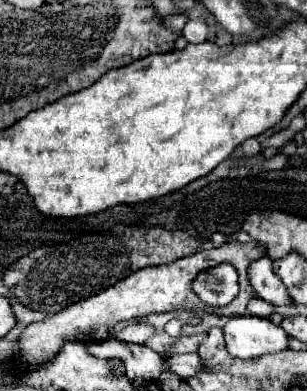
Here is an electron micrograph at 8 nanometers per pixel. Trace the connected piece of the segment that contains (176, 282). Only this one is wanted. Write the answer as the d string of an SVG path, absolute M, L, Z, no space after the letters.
M228 241L224 243L220 249L206 249L206 251L198 251L190 257L182 257L176 259L174 263L168 265L158 265L158 267L144 267L136 273L132 273L130 277L110 285L108 289L90 295L70 307L66 307L64 311L50 315L44 321L32 323L28 327L24 327L24 333L20 337L20 355L24 355L22 359L28 363L44 363L48 359L52 359L56 355L56 351L62 349L64 343L68 341L78 341L78 343L88 343L88 333L96 333L98 331L98 341L106 339L108 333L112 333L112 327L120 321L128 321L128 319L136 319L136 317L146 317L152 313L166 313L166 311L208 311L210 307L206 303L202 303L196 293L192 291L192 279L200 273L200 271L208 271L220 263L230 263L234 265L236 273L238 273L238 283L240 283L240 291L236 295L236 299L232 303L228 303L226 307L212 307L212 313L228 317L228 315L244 315L246 313L246 303L254 297L252 285L248 281L248 267L252 261L260 259L260 255L266 255L266 247L260 241L250 241L250 243L238 243L238 241Z

